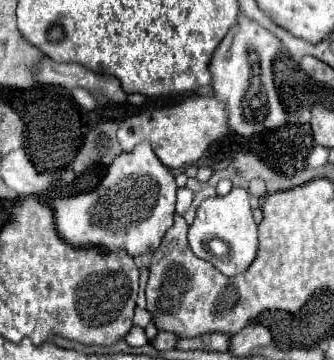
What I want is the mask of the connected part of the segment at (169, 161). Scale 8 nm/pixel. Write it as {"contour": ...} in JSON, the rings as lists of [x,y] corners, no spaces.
{"contour":[[[190,96],[172,106],[164,108],[143,109],[140,113],[130,116],[118,128],[118,144],[124,152],[132,152],[140,142],[150,142],[160,162],[168,168],[184,168],[196,164],[208,146],[222,138],[228,132],[226,110],[216,96]]]}

